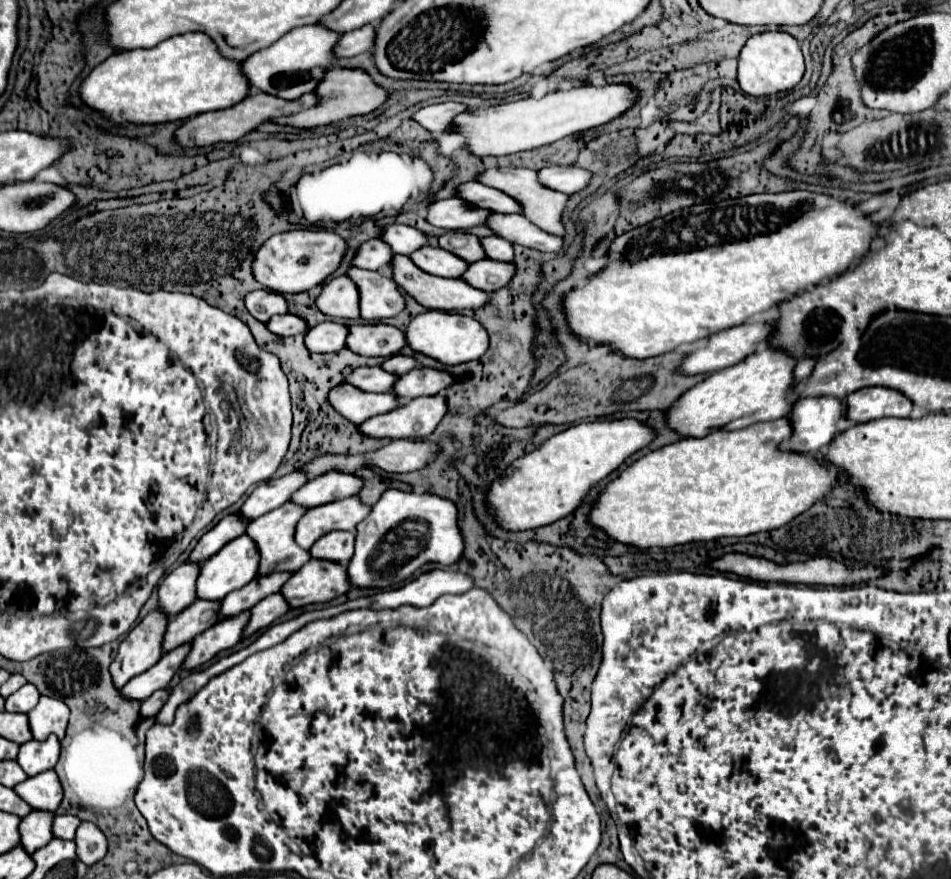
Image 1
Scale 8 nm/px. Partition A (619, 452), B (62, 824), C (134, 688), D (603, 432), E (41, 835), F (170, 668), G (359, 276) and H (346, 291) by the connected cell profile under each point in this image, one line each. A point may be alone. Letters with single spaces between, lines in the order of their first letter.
A D
B
C F
E
G
H

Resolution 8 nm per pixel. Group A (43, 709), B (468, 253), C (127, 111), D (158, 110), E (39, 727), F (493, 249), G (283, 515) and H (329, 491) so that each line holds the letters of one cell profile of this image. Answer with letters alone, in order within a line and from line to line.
A E
B
C D
F
G
H

